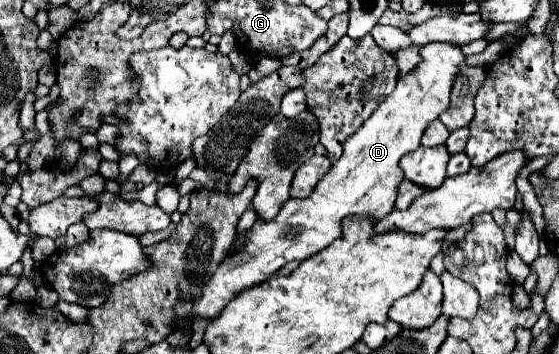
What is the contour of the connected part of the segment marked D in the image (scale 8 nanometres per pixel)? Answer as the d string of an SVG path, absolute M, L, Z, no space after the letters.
M429 42L429 44L421 46L421 62L409 74L403 74L397 80L397 88L379 104L375 114L355 134L351 134L345 140L343 156L331 166L331 170L325 174L325 178L315 186L313 194L309 198L289 198L271 222L257 220L255 226L247 232L245 248L239 252L231 252L221 262L219 270L203 286L203 296L195 302L193 316L217 318L217 314L221 314L221 310L227 306L227 302L237 292L265 282L273 272L277 272L281 266L285 266L291 260L305 260L317 252L321 252L337 238L337 222L343 220L345 216L349 216L349 214L351 216L373 216L375 220L381 220L385 214L389 214L395 206L397 186L403 182L399 160L407 152L413 152L421 146L421 134L425 134L427 126L449 108L449 94L451 94L453 82L457 80L457 70L463 62L465 62L465 54L459 44Z

